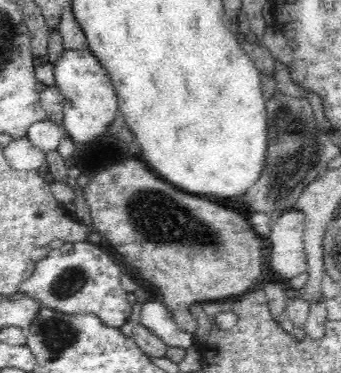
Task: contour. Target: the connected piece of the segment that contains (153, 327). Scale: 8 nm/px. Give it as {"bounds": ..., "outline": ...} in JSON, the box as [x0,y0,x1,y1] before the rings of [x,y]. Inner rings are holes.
{"bounds":[140,301,196,349],"outline":[[[146,301],[142,305],[142,315],[140,323],[148,327],[154,335],[158,335],[168,347],[178,347],[178,349],[190,349],[196,347],[196,341],[192,339],[190,333],[180,331],[168,309],[158,303],[158,301]]]}

